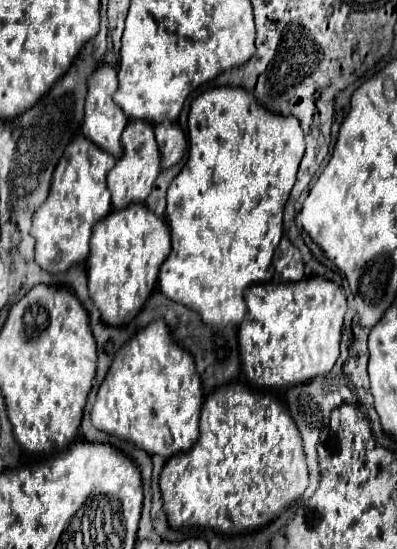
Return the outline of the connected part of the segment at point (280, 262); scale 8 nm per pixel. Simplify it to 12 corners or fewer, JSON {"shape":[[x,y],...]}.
{"shape":[[283,237],[273,255],[273,281],[295,283],[303,277],[297,247]]}

